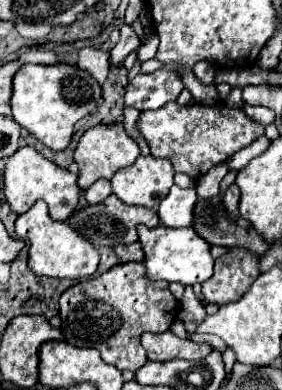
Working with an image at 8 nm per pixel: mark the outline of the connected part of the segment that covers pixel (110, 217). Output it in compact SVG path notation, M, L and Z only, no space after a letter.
M110 194L108 200L100 202L100 204L90 204L86 208L76 208L70 216L68 216L68 226L72 230L76 230L82 238L86 238L88 242L92 242L94 246L116 246L116 244L130 244L136 242L136 226L144 224L144 226L158 226L158 216L154 208L142 208L142 206L128 206L124 202L120 202L120 198L116 198L114 194Z

